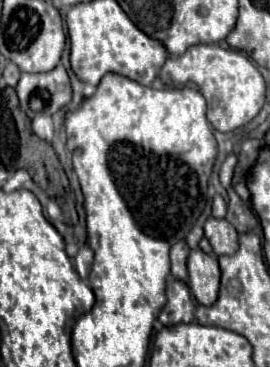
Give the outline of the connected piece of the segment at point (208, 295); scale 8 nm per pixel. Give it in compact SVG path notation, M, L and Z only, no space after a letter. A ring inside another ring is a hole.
M192 249L188 255L188 285L200 305L212 305L220 287L218 259L202 249Z

